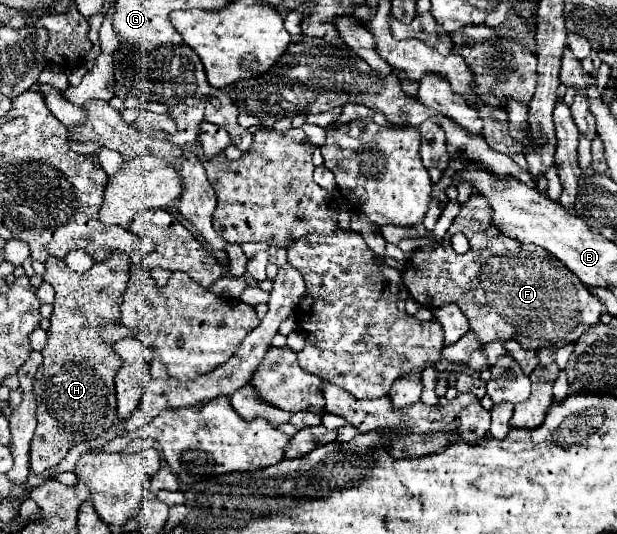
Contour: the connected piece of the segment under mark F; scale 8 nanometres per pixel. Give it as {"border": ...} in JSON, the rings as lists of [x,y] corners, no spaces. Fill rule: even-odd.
{"border":[[[467,203],[467,207],[463,207],[463,211],[453,219],[447,235],[449,237],[443,241],[415,249],[411,259],[405,263],[401,277],[411,297],[427,309],[439,309],[447,303],[457,303],[467,317],[471,331],[479,335],[483,345],[497,339],[515,339],[527,349],[561,347],[563,343],[577,341],[589,327],[599,323],[601,301],[589,293],[579,277],[541,247],[507,239],[497,227],[491,227],[491,207],[487,207],[487,203]],[[455,233],[463,233],[469,239],[471,247],[465,255],[455,253],[449,243],[451,235]]]}

